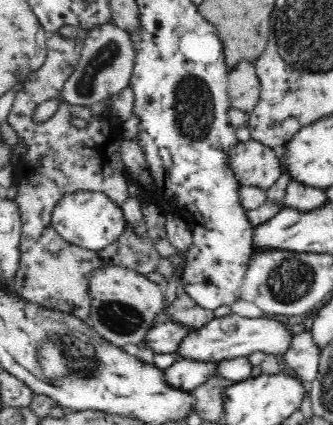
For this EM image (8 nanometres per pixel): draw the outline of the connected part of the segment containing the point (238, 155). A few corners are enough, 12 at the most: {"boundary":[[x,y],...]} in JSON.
{"boundary":[[251,139],[232,147],[241,186],[268,190],[281,175],[273,147]]}

